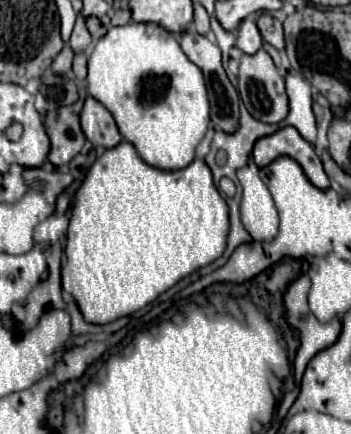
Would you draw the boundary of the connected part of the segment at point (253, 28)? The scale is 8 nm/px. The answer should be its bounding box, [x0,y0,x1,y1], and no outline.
[237,16,263,54]

